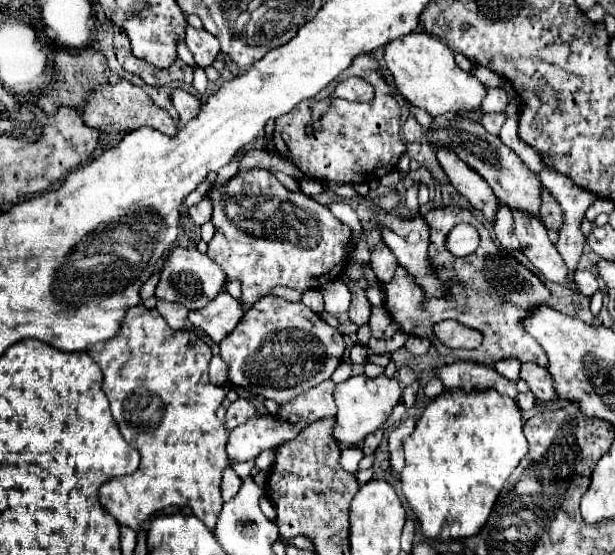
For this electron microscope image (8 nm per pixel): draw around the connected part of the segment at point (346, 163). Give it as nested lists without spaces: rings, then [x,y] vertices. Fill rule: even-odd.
[[[371,56],[359,58],[357,64],[347,70],[347,76],[359,76],[367,80],[375,88],[375,98],[369,104],[333,98],[327,114],[323,114],[319,120],[311,116],[311,104],[301,104],[297,106],[297,110],[285,114],[285,118],[275,120],[273,144],[283,158],[291,160],[305,176],[311,176],[313,180],[369,184],[395,170],[401,154],[407,148],[405,140],[401,140],[401,110],[393,96],[393,90],[381,78],[381,72],[377,70],[377,64]],[[371,72],[377,74],[375,80],[369,80]],[[307,126],[313,126],[311,136],[305,134]]]

